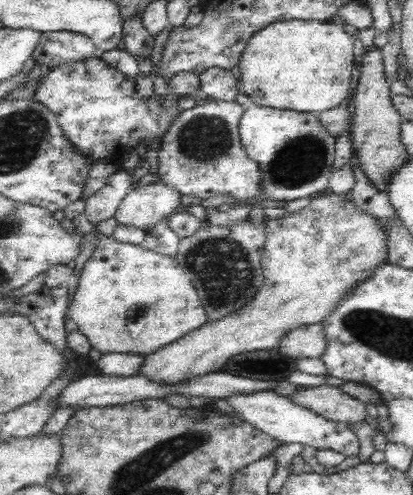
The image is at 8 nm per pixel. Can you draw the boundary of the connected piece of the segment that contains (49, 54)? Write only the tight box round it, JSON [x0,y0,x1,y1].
[33,32,97,68]

